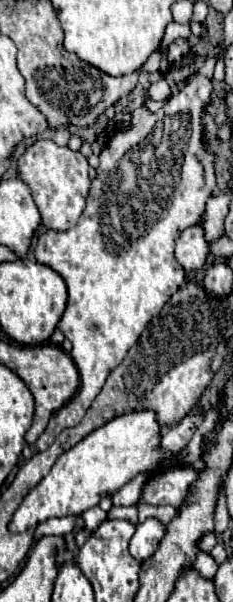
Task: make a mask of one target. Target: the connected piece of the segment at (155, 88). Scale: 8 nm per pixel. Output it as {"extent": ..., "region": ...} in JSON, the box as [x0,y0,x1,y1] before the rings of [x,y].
{"extent":[147,79,171,101],"region":[[[165,79],[155,81],[155,83],[149,87],[149,91],[147,91],[147,97],[149,97],[151,101],[165,101],[169,95],[171,95],[171,89],[169,89],[169,83],[167,83]]]}

